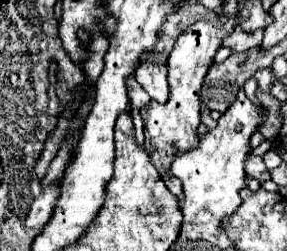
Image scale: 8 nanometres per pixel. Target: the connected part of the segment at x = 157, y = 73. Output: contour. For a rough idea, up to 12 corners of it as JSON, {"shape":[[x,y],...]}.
{"shape":[[145,62],[135,70],[159,104],[169,98],[167,66]]}

